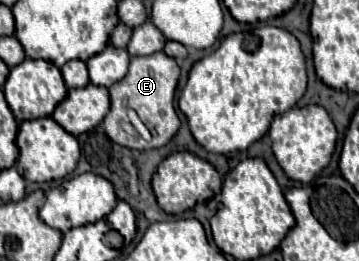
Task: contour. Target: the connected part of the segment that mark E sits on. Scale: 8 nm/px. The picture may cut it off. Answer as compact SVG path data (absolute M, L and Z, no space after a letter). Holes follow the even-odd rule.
M156 52L152 56L134 56L130 60L128 74L114 86L110 86L110 112L104 118L104 128L106 134L112 142L132 148L132 150L150 150L150 148L160 148L164 146L180 128L180 118L174 108L174 92L176 84L180 78L180 66L176 64L174 58L166 56L164 52ZM126 108L134 108L140 116L140 120L148 126L152 140L146 142L144 138L138 136L138 132L132 128L126 116Z

